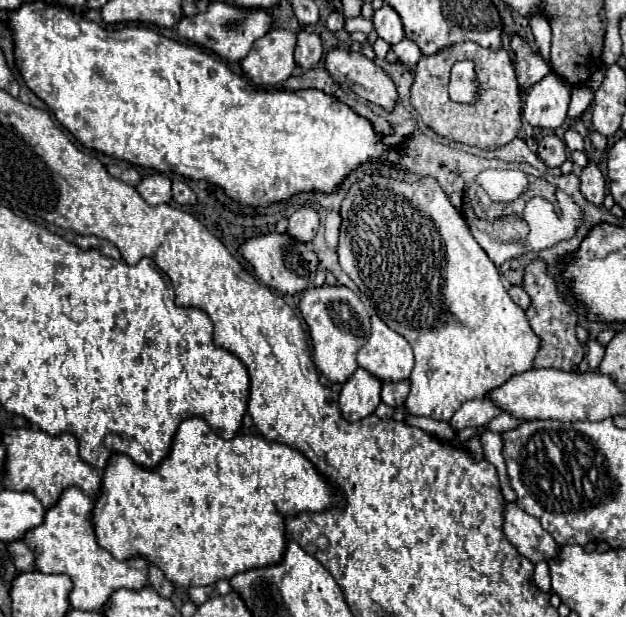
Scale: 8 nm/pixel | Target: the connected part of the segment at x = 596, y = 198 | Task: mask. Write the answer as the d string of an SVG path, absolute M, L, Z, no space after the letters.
M590 162L590 164L582 170L580 180L582 180L580 190L582 190L584 198L586 198L588 202L592 202L594 206L602 206L604 194L606 194L606 192L604 192L604 176L602 176L602 172L596 168L594 162Z

